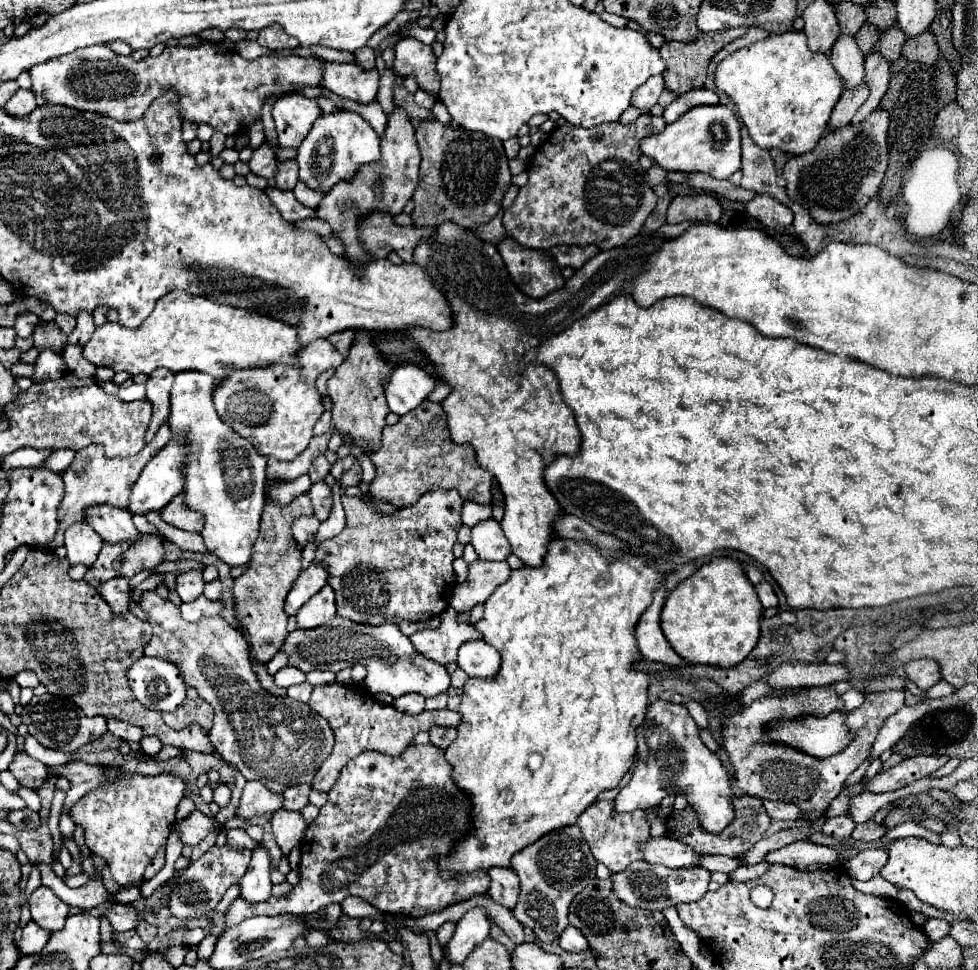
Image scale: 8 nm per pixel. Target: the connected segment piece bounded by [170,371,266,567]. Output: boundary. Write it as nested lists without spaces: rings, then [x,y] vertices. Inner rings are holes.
[[[202,371],[174,373],[174,385],[170,391],[170,427],[174,435],[184,435],[192,447],[186,467],[184,501],[190,509],[200,511],[206,517],[200,535],[210,553],[226,565],[238,567],[248,563],[254,541],[258,539],[262,507],[266,503],[266,457],[258,455],[248,439],[236,435],[236,431],[220,421],[212,405],[212,393],[212,375]]]

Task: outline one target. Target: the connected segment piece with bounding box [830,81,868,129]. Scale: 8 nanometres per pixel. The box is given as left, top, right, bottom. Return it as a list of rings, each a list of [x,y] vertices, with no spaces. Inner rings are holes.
[[[862,81],[858,87],[854,89],[846,89],[840,97],[840,101],[836,103],[834,111],[832,111],[832,117],[830,117],[830,129],[836,129],[836,127],[842,127],[846,123],[852,121],[852,117],[856,115],[858,107],[866,101],[868,97],[868,85]]]

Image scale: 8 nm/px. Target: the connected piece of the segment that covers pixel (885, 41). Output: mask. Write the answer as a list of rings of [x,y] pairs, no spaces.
[[[894,25],[894,27],[888,27],[888,29],[882,31],[882,35],[880,35],[878,51],[880,51],[886,59],[894,61],[894,59],[900,57],[900,51],[902,51],[904,41],[906,41],[904,31],[900,31],[896,25]]]

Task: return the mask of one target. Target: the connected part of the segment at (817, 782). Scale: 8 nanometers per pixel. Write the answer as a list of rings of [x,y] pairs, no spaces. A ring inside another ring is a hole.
[[[832,685],[822,687],[798,687],[794,691],[784,693],[772,693],[762,695],[756,701],[752,701],[744,711],[732,715],[722,723],[720,739],[722,747],[732,763],[734,769],[734,781],[752,797],[758,799],[776,799],[776,789],[786,789],[786,797],[790,803],[804,811],[812,811],[812,817],[820,817],[826,813],[832,799],[844,789],[846,777],[856,771],[856,767],[870,755],[872,743],[882,727],[882,723],[894,715],[904,705],[904,691],[882,691],[882,693],[868,693],[864,697],[864,703],[854,709],[846,711],[846,727],[850,733],[850,743],[846,749],[842,749],[836,755],[816,759],[804,751],[796,751],[784,743],[764,743],[764,731],[768,729],[768,723],[774,719],[800,719],[806,715],[824,715],[844,709],[844,701],[834,691]]]

